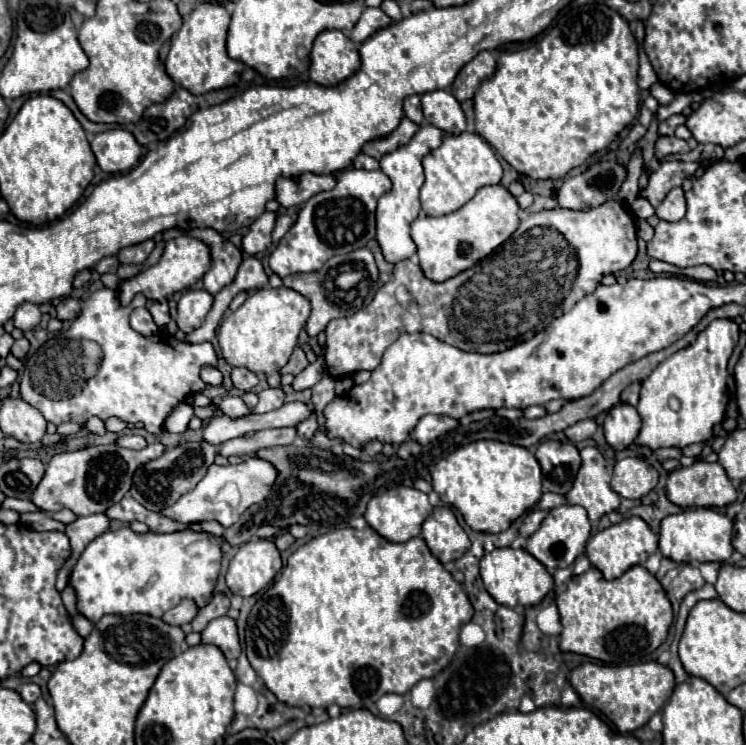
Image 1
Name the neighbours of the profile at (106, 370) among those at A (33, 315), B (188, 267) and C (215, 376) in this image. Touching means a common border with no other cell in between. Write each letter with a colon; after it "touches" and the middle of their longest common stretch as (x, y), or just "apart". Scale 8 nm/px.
A: apart
B: touches (132, 298)
C: touches (201, 369)

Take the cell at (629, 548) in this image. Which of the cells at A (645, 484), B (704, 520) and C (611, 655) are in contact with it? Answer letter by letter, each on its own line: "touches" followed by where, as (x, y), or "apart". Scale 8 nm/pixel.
A: apart
B: touches (658, 541)
C: touches (618, 576)

